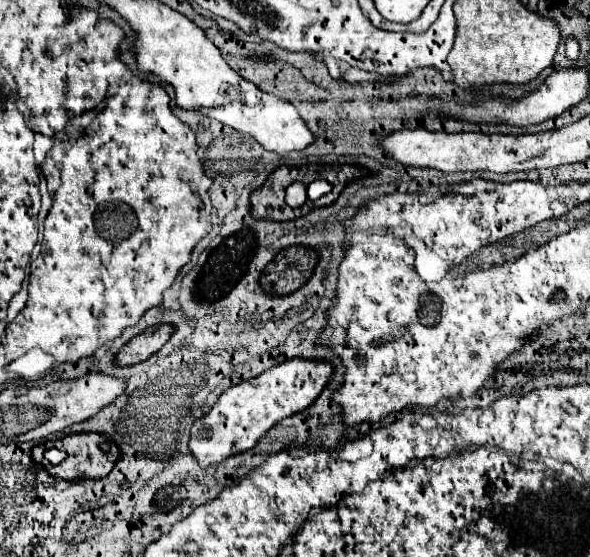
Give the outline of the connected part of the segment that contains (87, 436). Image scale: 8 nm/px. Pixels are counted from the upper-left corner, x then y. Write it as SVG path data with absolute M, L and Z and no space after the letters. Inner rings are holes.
M82 433L82 435L66 435L58 441L64 441L64 451L68 457L58 463L50 465L42 453L46 451L46 443L40 443L32 449L32 461L40 467L44 467L46 473L50 473L56 479L64 481L76 481L76 479L102 479L110 473L114 461L120 457L120 451L116 445L112 445L112 451L102 451L104 437L98 433Z

